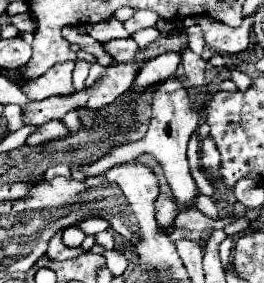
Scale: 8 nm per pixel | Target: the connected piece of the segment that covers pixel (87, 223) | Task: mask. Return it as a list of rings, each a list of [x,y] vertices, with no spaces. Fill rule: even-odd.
[[[86,217],[82,221],[76,223],[76,227],[80,227],[86,235],[96,235],[108,229],[108,221],[102,217]]]

